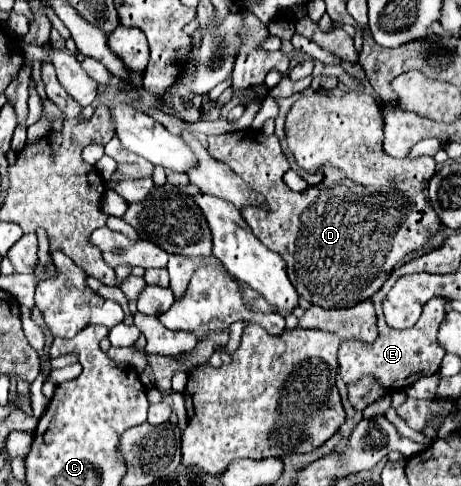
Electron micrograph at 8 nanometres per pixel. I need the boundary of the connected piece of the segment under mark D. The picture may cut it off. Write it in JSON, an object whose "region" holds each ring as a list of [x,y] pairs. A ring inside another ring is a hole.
{"region":[[[321,87],[321,89],[317,89],[317,91],[314,91],[309,96],[300,97],[293,104],[293,107],[291,107],[289,117],[287,117],[287,121],[285,121],[285,135],[287,135],[289,151],[293,153],[297,165],[299,165],[303,171],[307,171],[307,173],[317,173],[319,169],[323,171],[325,177],[323,177],[323,181],[321,181],[319,185],[307,187],[307,189],[301,191],[301,193],[289,191],[289,189],[285,187],[285,183],[283,183],[283,173],[289,169],[289,163],[287,163],[287,159],[285,159],[285,155],[283,155],[283,151],[281,151],[281,147],[279,147],[279,139],[277,139],[275,135],[265,137],[265,135],[263,135],[261,131],[257,131],[257,129],[243,129],[243,131],[233,131],[233,133],[209,137],[209,153],[211,153],[213,159],[223,161],[225,165],[229,165],[253,191],[257,191],[259,195],[265,197],[265,205],[267,205],[265,209],[263,209],[263,205],[247,205],[247,207],[243,207],[241,215],[243,215],[243,219],[247,221],[247,225],[253,229],[255,237],[257,237],[261,243],[265,243],[271,251],[277,251],[277,253],[285,259],[289,281],[293,283],[293,287],[295,287],[295,291],[299,293],[299,297],[303,297],[303,299],[307,299],[309,303],[319,305],[319,307],[323,307],[323,309],[345,309],[345,307],[353,307],[353,305],[357,305],[357,303],[369,299],[373,293],[377,293],[377,291],[381,289],[381,285],[387,281],[387,277],[391,275],[391,271],[395,269],[395,265],[397,265],[405,255],[409,255],[409,253],[415,251],[415,249],[421,249],[429,239],[433,239],[435,235],[441,233],[443,223],[441,223],[439,215],[433,211],[433,207],[431,207],[431,203],[429,203],[429,197],[427,197],[427,185],[429,185],[429,179],[431,179],[433,173],[435,173],[435,159],[433,159],[433,157],[425,157],[425,155],[423,155],[423,157],[417,157],[417,159],[393,159],[393,157],[389,157],[389,155],[383,151],[383,147],[381,147],[381,143],[383,143],[383,105],[379,105],[379,103],[377,103],[371,95],[367,95],[367,93],[351,93],[351,91],[349,91],[349,93],[339,101],[339,99],[333,97],[333,93],[331,93],[329,89],[325,91],[325,89]]]}

